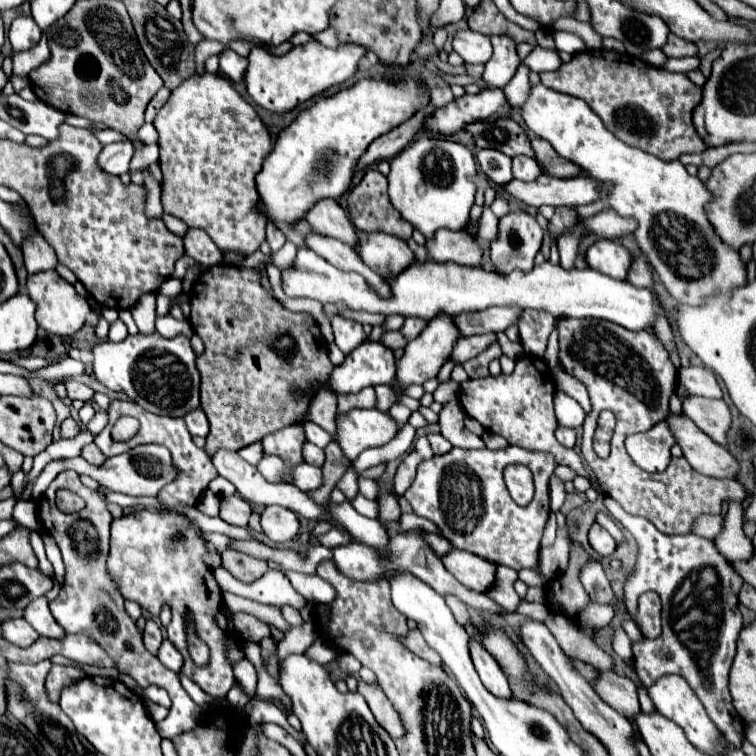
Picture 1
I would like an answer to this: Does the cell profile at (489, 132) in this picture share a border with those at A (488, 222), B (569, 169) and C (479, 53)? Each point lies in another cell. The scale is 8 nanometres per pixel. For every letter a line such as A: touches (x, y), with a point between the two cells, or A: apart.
A: apart
B: touches (532, 148)
C: apart

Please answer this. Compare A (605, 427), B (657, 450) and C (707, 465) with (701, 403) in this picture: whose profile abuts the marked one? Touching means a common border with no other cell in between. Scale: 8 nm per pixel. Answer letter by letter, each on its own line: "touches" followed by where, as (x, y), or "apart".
A: apart
B: apart
C: touches (702, 430)

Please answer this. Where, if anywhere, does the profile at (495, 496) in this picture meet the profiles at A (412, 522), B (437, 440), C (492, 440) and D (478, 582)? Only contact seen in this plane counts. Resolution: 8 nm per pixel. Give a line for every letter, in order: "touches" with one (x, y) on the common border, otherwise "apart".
A: touches (428, 519)
B: touches (444, 453)
C: touches (496, 449)
D: touches (474, 554)

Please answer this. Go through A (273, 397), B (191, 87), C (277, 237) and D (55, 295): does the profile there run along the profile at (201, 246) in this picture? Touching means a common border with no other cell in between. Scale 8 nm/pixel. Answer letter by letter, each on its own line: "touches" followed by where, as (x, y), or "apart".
A: touches (212, 266)
B: touches (209, 238)
C: apart
D: apart

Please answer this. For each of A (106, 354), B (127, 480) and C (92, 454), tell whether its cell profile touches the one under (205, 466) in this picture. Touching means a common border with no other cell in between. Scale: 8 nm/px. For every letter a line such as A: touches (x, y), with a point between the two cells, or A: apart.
A: touches (153, 412)
B: touches (163, 447)
C: touches (99, 449)

